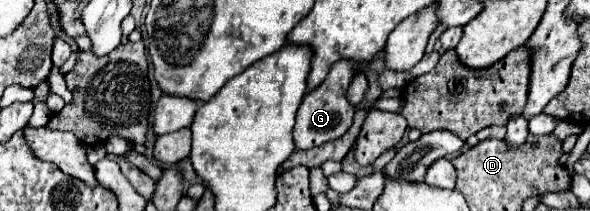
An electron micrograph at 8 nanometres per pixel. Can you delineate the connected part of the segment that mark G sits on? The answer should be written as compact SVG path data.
M339 60L337 64L331 66L323 84L303 98L297 110L297 122L293 128L293 142L297 150L307 150L313 146L321 146L329 140L337 140L351 128L355 106L349 104L349 100L345 98L345 92L353 76L355 76L355 64L349 60Z

